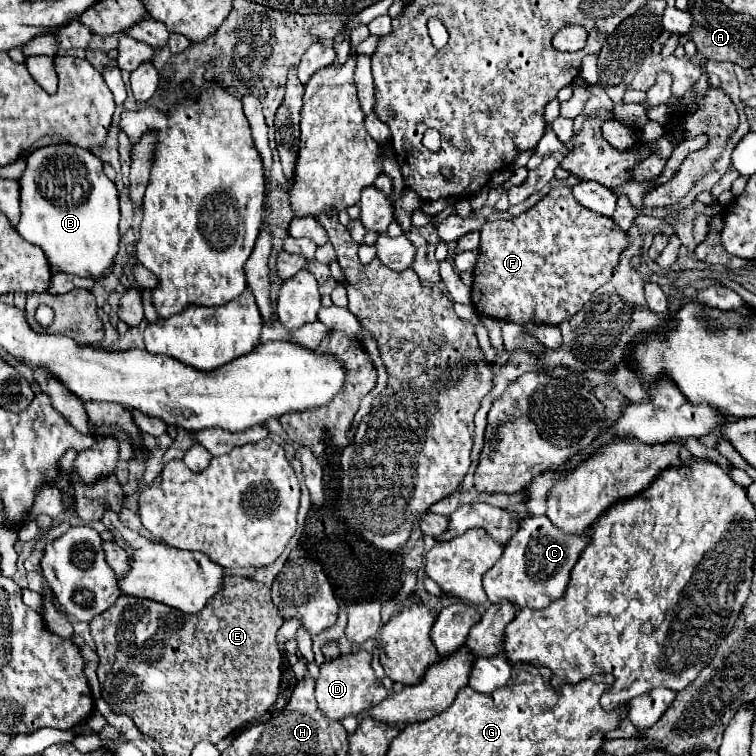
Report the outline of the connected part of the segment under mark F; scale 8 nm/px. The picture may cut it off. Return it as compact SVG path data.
M554 187L520 217L484 223L474 267L472 305L478 315L502 315L502 321L514 321L520 325L528 321L536 325L560 325L570 319L570 315L578 313L598 287L610 281L610 275L620 263L620 255L630 245L628 237L628 231L622 231L610 217L582 207L568 187Z

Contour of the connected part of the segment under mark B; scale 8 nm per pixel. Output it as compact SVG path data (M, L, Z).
M70 143L40 147L26 157L26 169L18 179L18 183L20 183L22 217L16 229L26 241L38 245L46 253L46 259L52 267L58 267L64 273L72 273L78 277L96 279L114 263L120 243L118 191L116 185L104 175L102 161L92 151Z

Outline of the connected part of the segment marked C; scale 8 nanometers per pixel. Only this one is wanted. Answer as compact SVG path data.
M528 515L520 519L518 531L504 545L502 557L484 575L484 591L488 599L492 603L508 599L520 609L542 609L550 605L554 599L562 597L562 591L570 581L570 571L588 543L590 527L582 533L566 533L560 531L546 515Z

